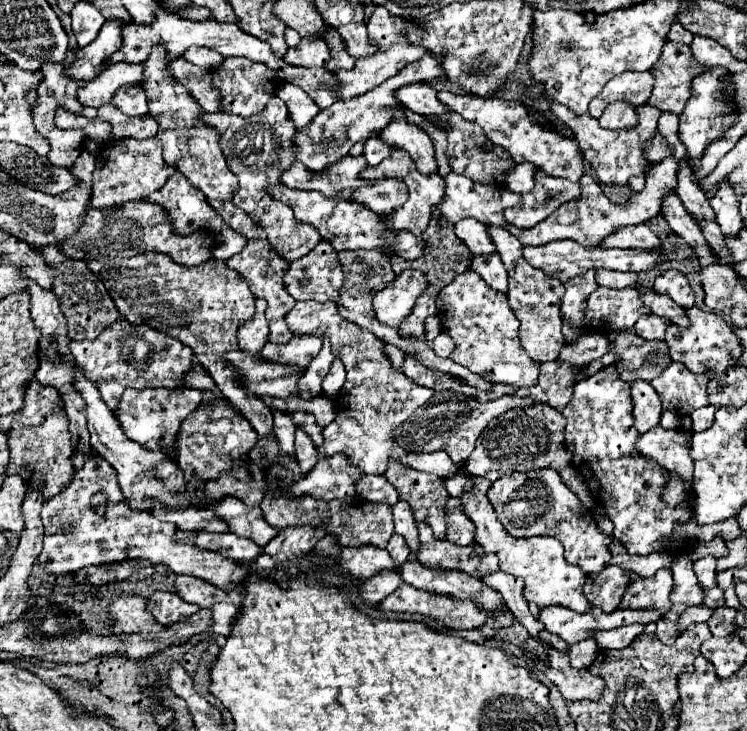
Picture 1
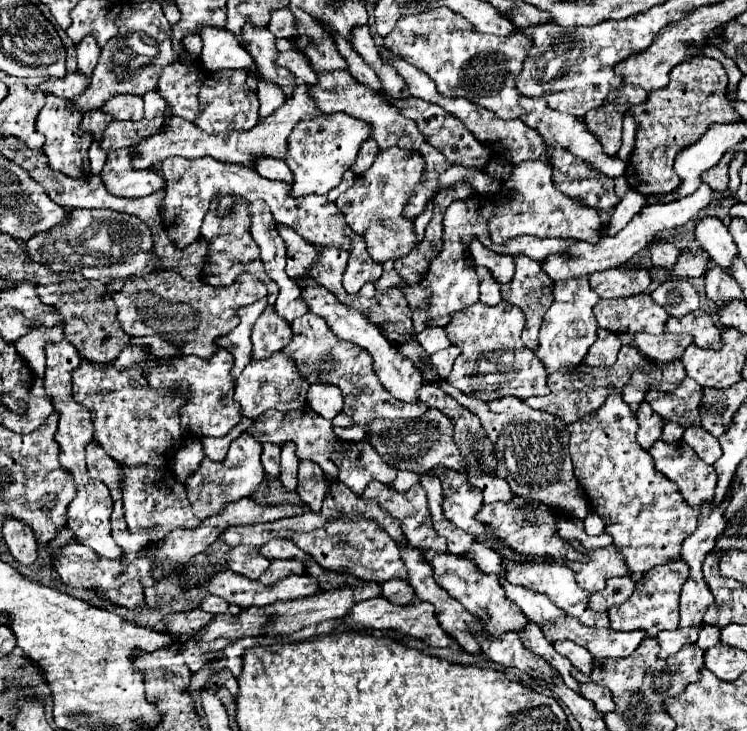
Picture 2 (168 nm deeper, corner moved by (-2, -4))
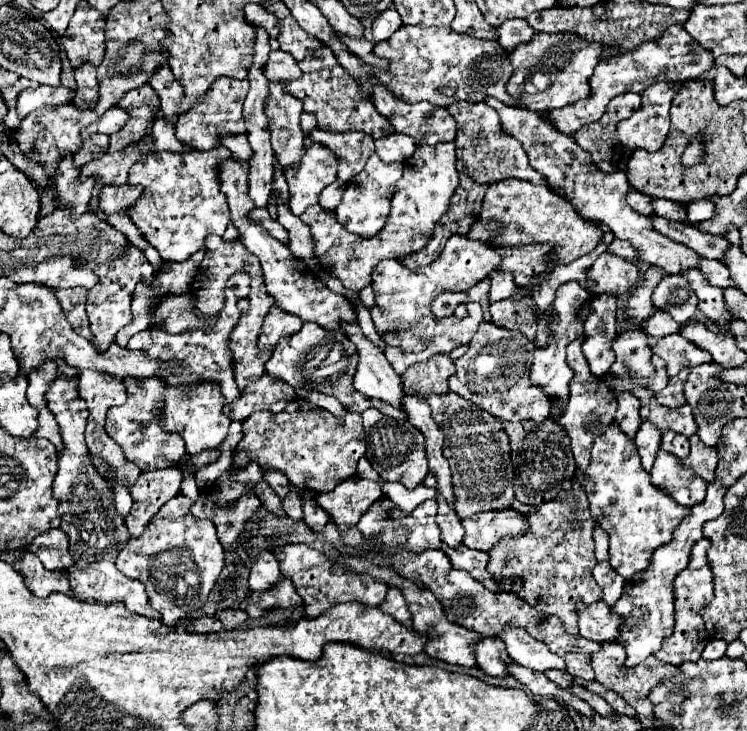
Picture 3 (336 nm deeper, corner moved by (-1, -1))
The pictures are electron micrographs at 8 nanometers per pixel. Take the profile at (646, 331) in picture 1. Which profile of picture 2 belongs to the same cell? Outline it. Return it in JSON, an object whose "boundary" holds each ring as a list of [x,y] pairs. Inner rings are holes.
{"boundary":[[[637,333],[635,337],[635,345],[637,349],[645,355],[645,357],[651,357],[659,363],[665,363],[665,361],[673,361],[673,359],[679,359],[681,353],[685,351],[687,345],[693,343],[693,337],[685,335],[685,333],[679,333],[679,335],[673,335],[673,333],[661,333],[661,335],[649,335],[649,333]]]}

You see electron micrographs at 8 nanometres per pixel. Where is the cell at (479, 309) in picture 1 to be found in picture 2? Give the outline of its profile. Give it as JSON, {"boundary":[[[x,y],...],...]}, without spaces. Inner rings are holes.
{"boundary":[[[505,301],[493,307],[475,303],[459,313],[453,313],[445,331],[449,341],[461,349],[461,355],[455,359],[453,371],[447,379],[465,395],[497,393],[497,397],[513,395],[527,399],[531,395],[549,393],[545,365],[537,361],[535,353],[529,351],[521,341],[523,327],[525,315],[521,313],[521,309]]]}

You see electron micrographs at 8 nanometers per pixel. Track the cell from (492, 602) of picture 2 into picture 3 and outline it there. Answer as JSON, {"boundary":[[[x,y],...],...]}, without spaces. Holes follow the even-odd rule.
{"boundary":[[[504,630],[502,640],[508,648],[508,656],[512,658],[512,662],[516,662],[524,668],[532,668],[538,672],[546,672],[552,668],[566,670],[564,658],[552,654],[548,650],[548,646],[544,646],[542,642],[528,638],[528,634],[524,634],[524,630]]]}

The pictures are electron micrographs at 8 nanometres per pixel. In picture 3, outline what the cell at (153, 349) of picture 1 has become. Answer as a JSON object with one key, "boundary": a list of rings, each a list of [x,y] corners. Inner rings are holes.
{"boundary":[[[127,377],[124,380],[127,401],[120,408],[108,410],[106,430],[112,440],[120,444],[124,456],[132,460],[140,470],[162,470],[168,466],[178,466],[186,454],[184,440],[180,436],[168,434],[158,420],[158,414],[164,410],[164,382],[160,378]]]}

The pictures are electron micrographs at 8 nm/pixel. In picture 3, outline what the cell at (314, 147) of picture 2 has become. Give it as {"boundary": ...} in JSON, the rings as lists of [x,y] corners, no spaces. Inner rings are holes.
{"boundary":[[[302,114],[300,122],[306,138],[304,148],[306,154],[300,162],[300,168],[286,170],[286,180],[290,186],[290,210],[294,216],[300,216],[308,206],[318,202],[320,192],[336,180],[336,158],[334,154],[316,142],[308,138],[308,132],[316,128],[316,122],[312,122],[312,114]]]}

